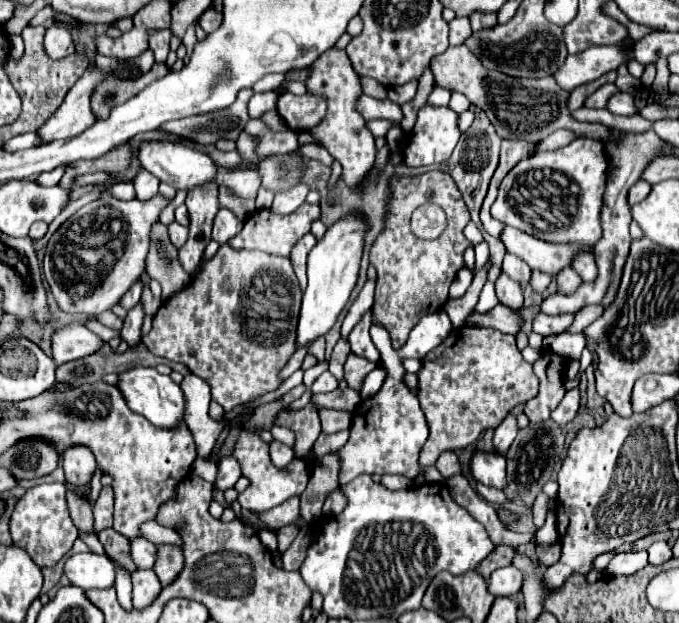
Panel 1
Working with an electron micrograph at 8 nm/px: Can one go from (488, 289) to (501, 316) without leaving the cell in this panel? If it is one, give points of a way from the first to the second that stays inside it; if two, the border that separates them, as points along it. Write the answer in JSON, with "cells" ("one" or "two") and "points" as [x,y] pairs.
{"cells":"two","points":[[474,311],[485,313],[491,310],[491,308],[494,308],[499,303]]}

